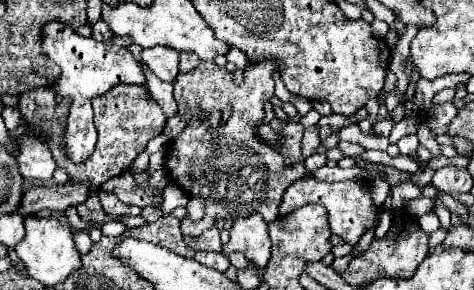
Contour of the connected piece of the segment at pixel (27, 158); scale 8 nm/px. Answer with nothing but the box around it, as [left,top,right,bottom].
[17,136,57,184]

